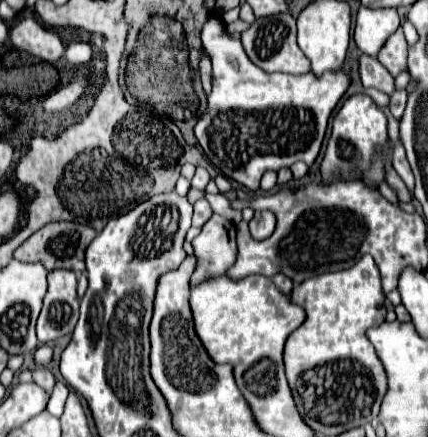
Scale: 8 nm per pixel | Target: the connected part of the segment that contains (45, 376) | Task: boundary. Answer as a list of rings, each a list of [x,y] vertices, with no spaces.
[[[33,366],[33,368],[31,368],[31,374],[33,374],[33,380],[35,380],[41,388],[45,388],[47,392],[53,392],[55,378],[53,378],[53,374],[51,374],[49,368],[45,368],[45,366]]]

